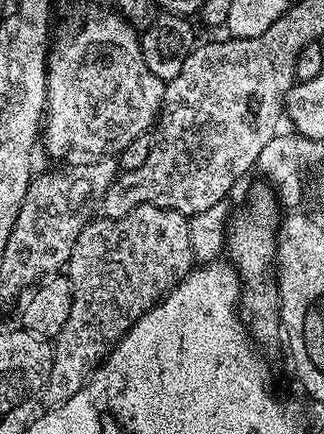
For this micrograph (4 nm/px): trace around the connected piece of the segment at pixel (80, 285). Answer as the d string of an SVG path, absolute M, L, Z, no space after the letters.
M143 204L134 210L130 210L130 214L126 214L122 218L114 218L113 220L101 218L101 220L93 219L85 224L84 229L80 232L78 242L72 251L72 257L66 265L66 275L69 282L72 284L72 305L70 306L70 318L66 318L66 326L62 326L62 330L54 337L54 351L52 354L52 369L50 370L50 378L46 389L46 400L52 406L66 404L70 398L74 398L78 394L78 390L84 388L84 384L89 380L92 373L99 369L100 365L107 361L110 353L115 349L116 343L122 339L127 332L131 332L133 326L138 324L147 316L148 312L156 307L156 304L164 299L177 284L181 284L183 280L190 275L194 265L197 263L196 254L191 246L190 226L188 225L189 217L182 215L180 212L175 212L169 208L159 208L158 206L150 206Z

